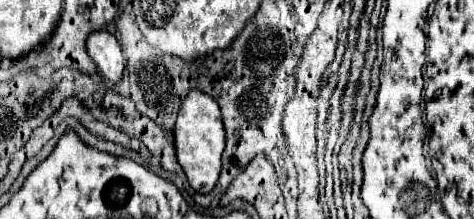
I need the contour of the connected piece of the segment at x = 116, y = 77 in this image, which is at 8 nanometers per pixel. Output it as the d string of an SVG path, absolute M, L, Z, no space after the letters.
M97 30L87 38L87 52L95 60L97 70L111 82L119 82L125 68L125 58L117 38L107 30Z

